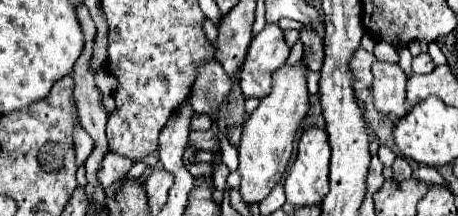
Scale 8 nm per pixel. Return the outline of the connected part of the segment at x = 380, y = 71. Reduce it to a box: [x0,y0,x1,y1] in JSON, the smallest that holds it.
[374,62,406,122]

